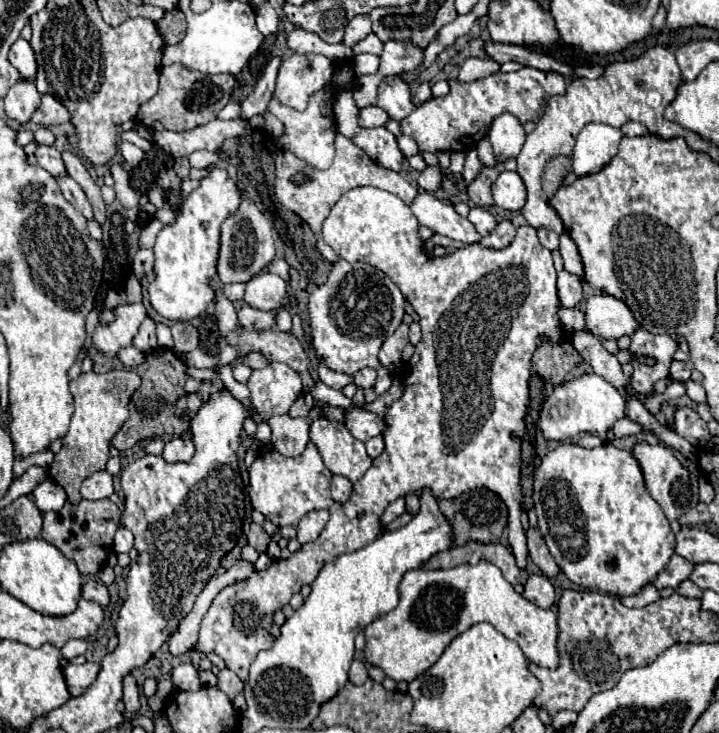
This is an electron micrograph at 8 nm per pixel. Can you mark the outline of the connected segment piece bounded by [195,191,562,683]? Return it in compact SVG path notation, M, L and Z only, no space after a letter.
M348 191L348 193L344 193L344 195L340 197L340 201L330 209L330 215L324 219L322 237L324 237L324 241L336 251L336 255L340 255L342 259L346 259L346 261L350 261L350 263L364 261L364 263L368 263L368 265L372 265L372 267L384 271L384 273L400 287L402 295L408 299L408 303L410 303L410 305L414 307L414 311L420 315L422 339L420 339L420 343L416 345L416 353L414 353L412 359L406 363L404 395L402 395L398 401L392 403L392 407L388 409L388 413L386 413L386 417L384 417L384 421L386 421L386 425L388 425L386 431L384 431L384 435L382 435L382 437L384 437L384 443L386 443L384 453L382 453L380 457L376 457L374 463L372 463L372 467L364 473L364 477L358 479L358 481L354 483L352 497L350 497L346 503L334 503L334 505L330 507L330 521L326 523L322 535L320 535L316 541L302 545L302 547L300 547L296 553L292 553L288 559L278 559L278 561L274 561L266 571L254 571L248 579L224 587L224 589L216 595L216 599L212 601L208 613L204 615L202 627L199 629L198 643L195 649L204 654L214 651L217 655L220 655L220 657L224 659L226 666L234 671L245 683L248 681L249 669L256 658L256 653L258 653L260 649L268 649L270 643L272 643L272 637L270 637L270 633L268 633L268 629L270 629L270 625L272 625L272 613L274 613L276 609L282 609L282 607L290 601L290 597L292 597L294 593L300 591L302 585L312 583L312 581L316 579L318 571L322 569L322 565L324 565L326 561L334 561L334 559L336 559L338 555L342 555L342 553L354 553L356 549L362 549L364 545L372 543L372 541L384 531L382 521L380 521L384 509L386 509L394 499L404 497L404 495L408 495L410 491L420 493L424 487L428 487L428 489L434 493L434 497L454 499L454 497L458 497L458 495L462 495L462 493L466 493L466 491L470 491L470 489L488 487L490 491L498 493L498 495L504 499L504 503L508 505L508 511L510 511L510 515L508 515L508 541L510 541L512 553L514 553L514 557L516 557L516 561L518 561L518 567L524 567L524 565L526 565L526 557L528 557L526 535L524 535L524 527L522 527L521 523L523 510L521 506L522 491L520 486L520 463L522 461L521 444L524 437L524 431L526 431L524 417L526 417L526 407L529 405L530 357L532 357L532 353L534 353L534 349L536 349L536 345L540 343L542 337L552 339L554 343L558 343L558 341L562 339L562 331L560 331L560 327L558 327L558 307L560 307L560 303L558 303L558 295L556 295L556 271L554 271L554 263L552 263L552 253L550 253L546 247L540 245L538 233L536 233L534 227L522 225L522 227L518 227L518 233L516 233L514 241L512 241L508 247L504 247L504 249L488 249L488 247L482 247L480 243L470 243L470 245L466 245L466 247L462 247L462 249L454 249L454 251L442 255L442 257L432 257L432 251L428 251L428 249L426 249L426 243L418 237L418 221L416 221L416 217L412 215L410 207L408 207L400 197L394 197L394 195L386 193L386 191Z

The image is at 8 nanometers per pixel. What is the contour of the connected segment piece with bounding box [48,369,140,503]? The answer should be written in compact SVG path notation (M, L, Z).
M110 371L110 373L82 373L76 381L70 381L70 393L74 397L74 415L70 419L70 429L62 439L62 449L54 455L54 463L48 467L48 475L64 487L68 501L80 501L80 485L86 477L102 471L108 461L110 439L128 419L128 403L132 393L140 387L140 377L130 371Z

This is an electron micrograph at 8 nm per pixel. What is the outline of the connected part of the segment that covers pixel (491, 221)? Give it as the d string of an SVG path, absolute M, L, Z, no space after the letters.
M472 207L472 209L470 209L470 215L468 215L468 221L476 227L476 231L478 231L482 237L488 235L488 233L496 227L494 215L492 215L488 209L484 209L484 207Z

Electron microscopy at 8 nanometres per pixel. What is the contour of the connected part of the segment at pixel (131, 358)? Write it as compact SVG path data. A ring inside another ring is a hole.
M124 347L124 349L118 353L118 359L120 359L126 367L138 367L138 365L144 361L144 353L138 351L136 347Z

